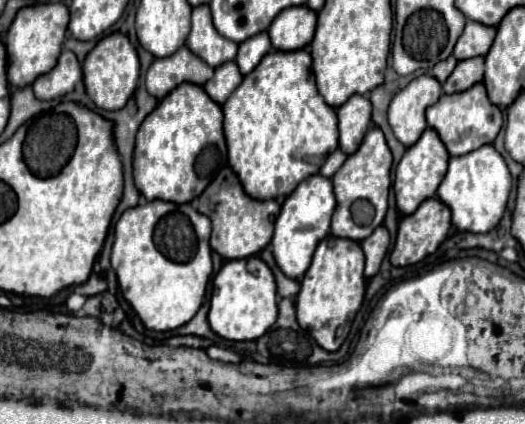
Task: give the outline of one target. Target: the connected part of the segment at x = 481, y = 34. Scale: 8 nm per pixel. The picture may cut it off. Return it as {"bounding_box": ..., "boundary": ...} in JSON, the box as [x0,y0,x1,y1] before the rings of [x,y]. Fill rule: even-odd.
{"bounding_box":[453,21,497,61],"boundary":[[[467,21],[455,49],[453,55],[461,61],[461,59],[471,59],[477,55],[487,55],[489,45],[493,43],[497,29],[489,27],[489,25],[481,25],[477,21]]]}

